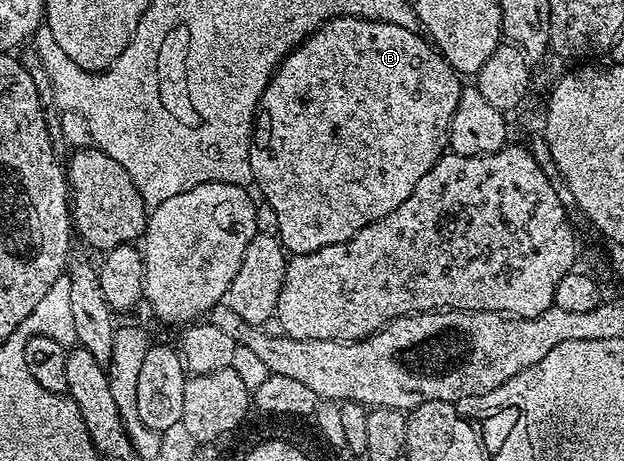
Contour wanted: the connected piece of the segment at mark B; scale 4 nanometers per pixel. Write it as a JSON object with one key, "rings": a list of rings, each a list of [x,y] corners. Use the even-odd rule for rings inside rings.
{"rings":[[[336,16],[334,20],[327,20],[316,32],[312,32],[310,36],[306,36],[288,56],[278,65],[273,77],[269,79],[269,85],[265,87],[265,92],[261,96],[259,111],[255,117],[255,127],[253,129],[253,139],[249,146],[249,161],[251,162],[251,170],[253,171],[253,184],[262,192],[264,203],[271,206],[271,210],[275,210],[275,214],[279,218],[279,239],[282,248],[286,253],[293,256],[302,256],[303,254],[311,254],[315,250],[323,250],[323,246],[335,246],[339,242],[347,242],[355,234],[359,234],[359,230],[363,230],[371,222],[375,222],[379,218],[383,218],[387,214],[391,214],[391,210],[395,210],[399,206],[403,206],[403,202],[407,202],[407,198],[411,198],[411,192],[415,190],[415,186],[419,186],[419,180],[423,178],[423,174],[427,174],[427,170],[431,170],[435,166],[435,162],[446,155],[447,141],[449,139],[449,123],[453,117],[453,112],[459,106],[459,98],[463,87],[462,77],[453,71],[445,57],[437,51],[436,47],[424,35],[416,36],[418,33],[411,28],[403,26],[395,26],[388,24],[382,20],[359,20],[347,16]]]}

